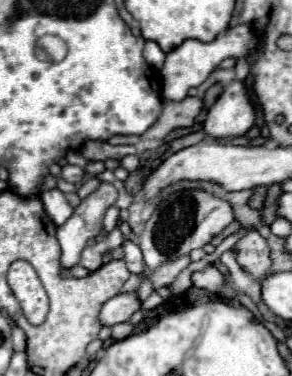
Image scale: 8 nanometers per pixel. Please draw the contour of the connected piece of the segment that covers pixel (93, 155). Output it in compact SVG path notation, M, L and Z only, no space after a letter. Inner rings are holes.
M89 142L81 146L81 154L87 160L107 160L107 158L121 160L123 156L137 154L137 150L135 146L109 146L107 142Z

